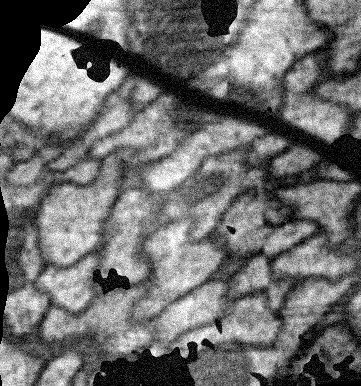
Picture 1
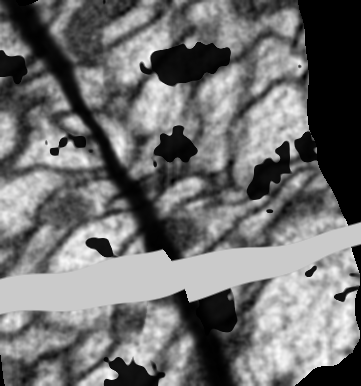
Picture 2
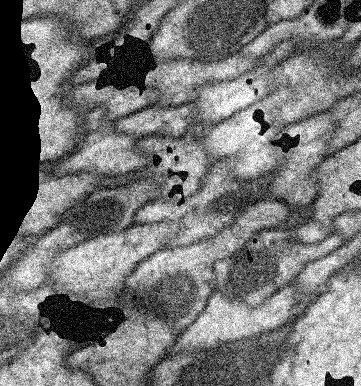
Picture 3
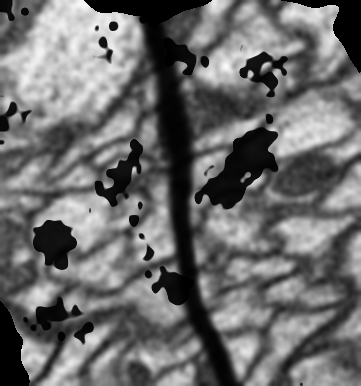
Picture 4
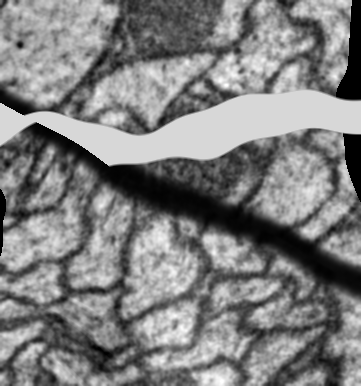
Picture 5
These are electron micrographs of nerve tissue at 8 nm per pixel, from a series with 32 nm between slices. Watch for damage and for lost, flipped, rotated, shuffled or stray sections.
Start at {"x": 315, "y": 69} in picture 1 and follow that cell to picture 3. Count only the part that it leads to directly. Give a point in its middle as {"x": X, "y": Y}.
{"x": 95, "y": 270}

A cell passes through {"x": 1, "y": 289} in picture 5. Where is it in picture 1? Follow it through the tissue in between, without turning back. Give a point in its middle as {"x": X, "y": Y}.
{"x": 73, "y": 288}

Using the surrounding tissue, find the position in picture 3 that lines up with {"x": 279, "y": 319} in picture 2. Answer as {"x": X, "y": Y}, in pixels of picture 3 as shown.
{"x": 326, "y": 336}

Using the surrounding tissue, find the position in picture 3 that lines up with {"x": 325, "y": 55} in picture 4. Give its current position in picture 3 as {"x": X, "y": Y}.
{"x": 47, "y": 349}

